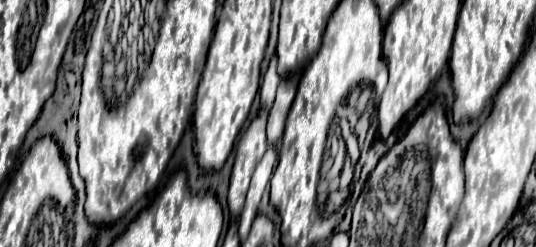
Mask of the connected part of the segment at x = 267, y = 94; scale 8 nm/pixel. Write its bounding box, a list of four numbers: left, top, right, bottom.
[260,57,280,109]

